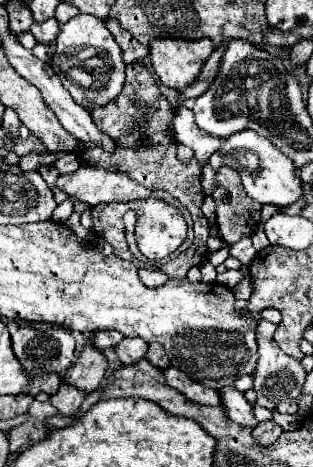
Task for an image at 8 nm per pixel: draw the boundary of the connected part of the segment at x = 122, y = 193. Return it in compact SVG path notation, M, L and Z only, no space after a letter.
M79 166L73 174L63 174L57 178L57 184L55 184L59 190L63 190L69 198L75 198L75 200L81 200L89 206L97 206L99 202L131 202L135 198L147 198L147 196L157 196L157 198L163 198L165 202L173 204L177 208L182 210L182 214L188 225L187 238L183 244L170 256L171 259L177 257L181 252L188 249L194 241L193 221L189 211L185 207L181 207L181 204L167 192L163 190L149 190L141 184L137 184L135 180L131 180L129 176L125 174L119 174L119 172L109 172L109 170L103 170L103 168L89 168L89 166Z

